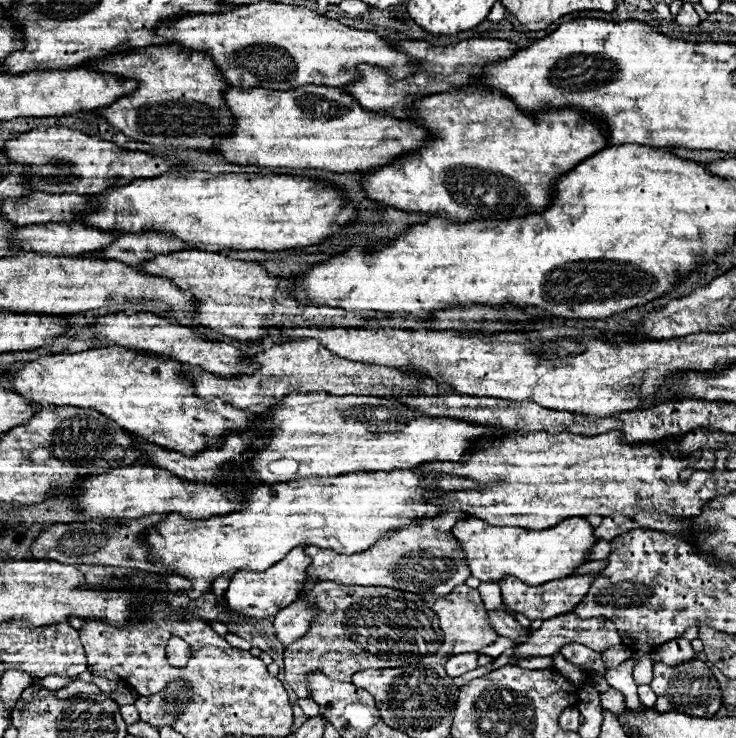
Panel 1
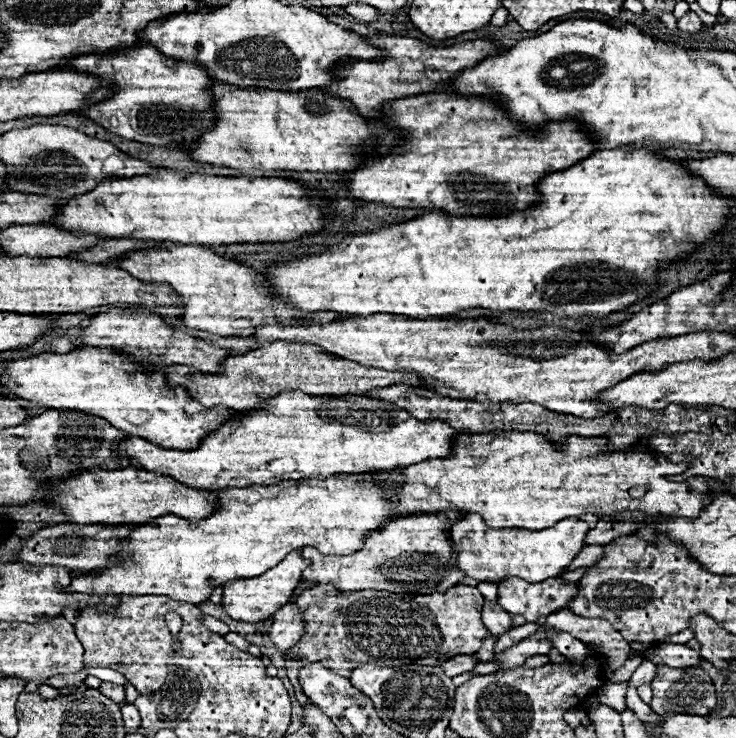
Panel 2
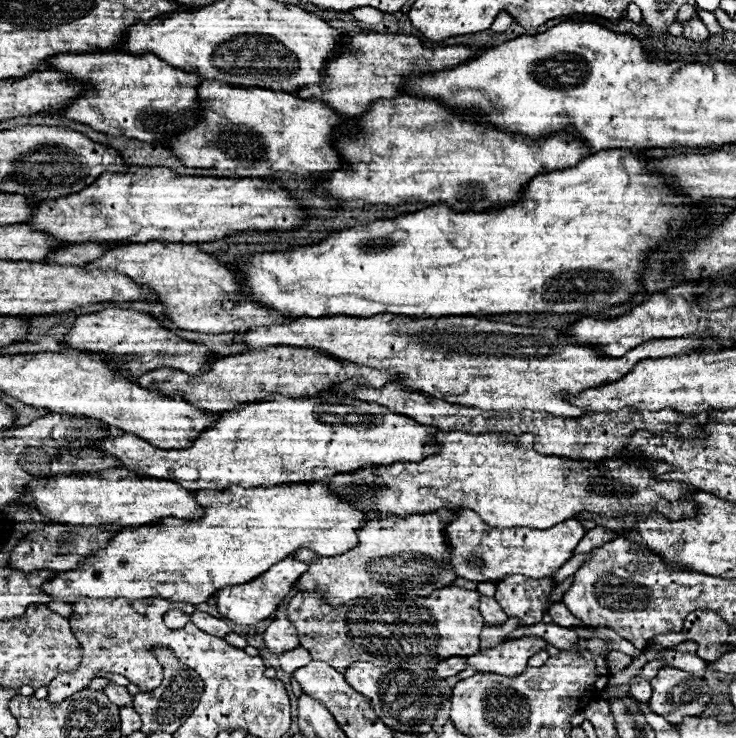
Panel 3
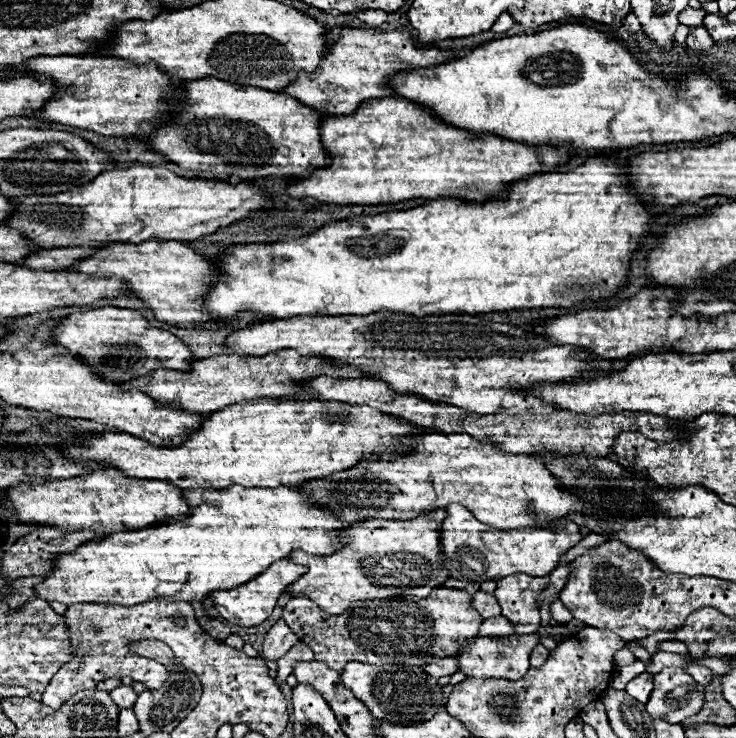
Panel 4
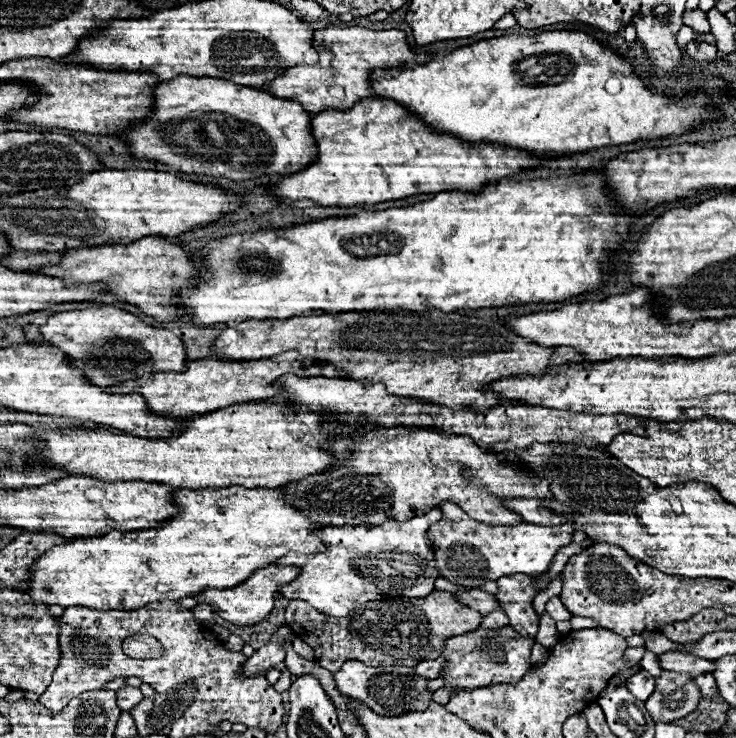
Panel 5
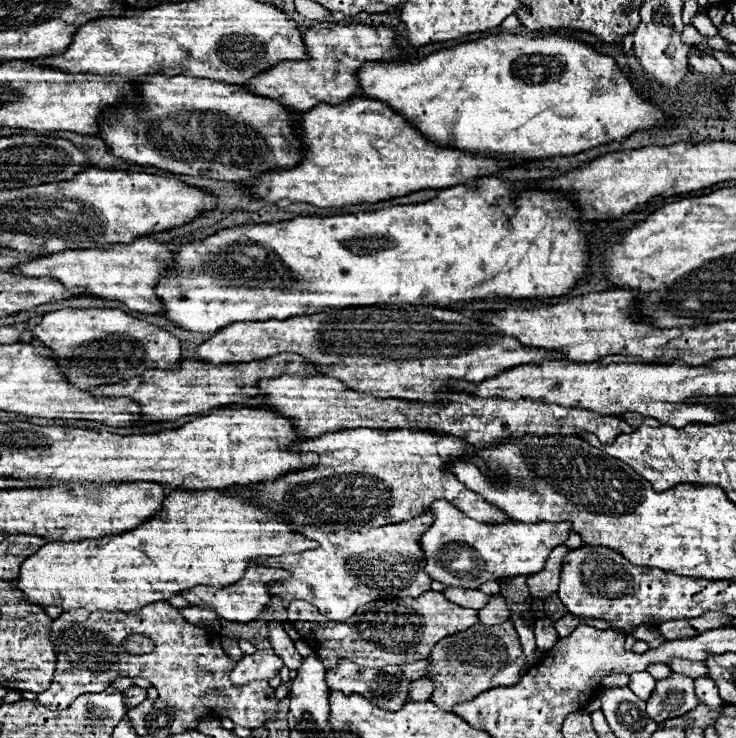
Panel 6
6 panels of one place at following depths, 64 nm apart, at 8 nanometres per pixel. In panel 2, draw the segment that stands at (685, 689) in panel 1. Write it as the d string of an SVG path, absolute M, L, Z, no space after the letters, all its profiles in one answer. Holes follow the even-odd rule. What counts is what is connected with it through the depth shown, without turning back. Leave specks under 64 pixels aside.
M656 666L656 678L652 680L654 698L650 708L660 716L672 716L672 714L710 714L716 706L716 688L712 684L712 678L706 674L704 668L670 668L670 666Z

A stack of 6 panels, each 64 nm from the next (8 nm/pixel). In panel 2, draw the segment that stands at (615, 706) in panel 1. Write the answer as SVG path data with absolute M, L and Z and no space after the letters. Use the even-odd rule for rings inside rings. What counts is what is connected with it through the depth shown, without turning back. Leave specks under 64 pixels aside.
M606 684L602 688L602 704L614 708L616 712L622 712L622 708L626 708L624 696L626 696L626 684Z

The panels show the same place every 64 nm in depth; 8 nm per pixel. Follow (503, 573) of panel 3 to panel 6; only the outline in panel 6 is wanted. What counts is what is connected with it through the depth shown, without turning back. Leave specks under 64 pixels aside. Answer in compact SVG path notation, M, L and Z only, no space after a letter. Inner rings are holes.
M446 500L434 502L430 510L436 514L436 518L420 538L420 546L426 556L424 570L430 572L434 580L446 586L478 588L488 580L500 580L520 574L538 574L544 570L550 552L556 546L562 546L572 530L566 522L484 524L468 518L464 512L460 512Z

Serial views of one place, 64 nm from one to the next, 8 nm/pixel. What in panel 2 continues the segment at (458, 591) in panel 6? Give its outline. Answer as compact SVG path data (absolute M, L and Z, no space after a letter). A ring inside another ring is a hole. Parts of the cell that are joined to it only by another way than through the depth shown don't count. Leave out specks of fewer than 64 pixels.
M484 602L482 620L484 620L486 628L490 628L490 632L494 636L506 634L506 632L510 632L514 628L512 626L512 616L508 612L504 612L502 608L498 608L498 604L492 604L492 602Z

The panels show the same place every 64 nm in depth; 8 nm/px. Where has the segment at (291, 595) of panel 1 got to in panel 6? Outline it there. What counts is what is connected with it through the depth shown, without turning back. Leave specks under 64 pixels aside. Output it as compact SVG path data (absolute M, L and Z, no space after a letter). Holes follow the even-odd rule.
M252 566L246 570L244 578L232 586L226 588L210 588L210 586L198 586L192 590L182 592L182 596L192 604L192 606L202 606L212 612L216 612L220 618L230 620L230 622L252 622L258 620L260 614L270 606L270 584L272 582L282 582L288 580L290 572L284 568L264 568L264 566Z

